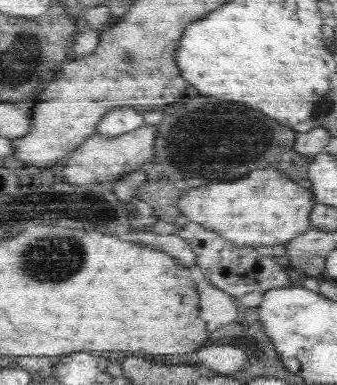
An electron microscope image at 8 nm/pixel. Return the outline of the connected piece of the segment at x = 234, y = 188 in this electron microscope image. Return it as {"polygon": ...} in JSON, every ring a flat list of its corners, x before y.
{"polygon":[[261,169,261,173,249,173,249,177,241,181,191,189,177,199,176,208,187,221,213,230,235,245,274,246,286,244,311,228,310,215,315,204,312,190,297,185,281,173]]}

